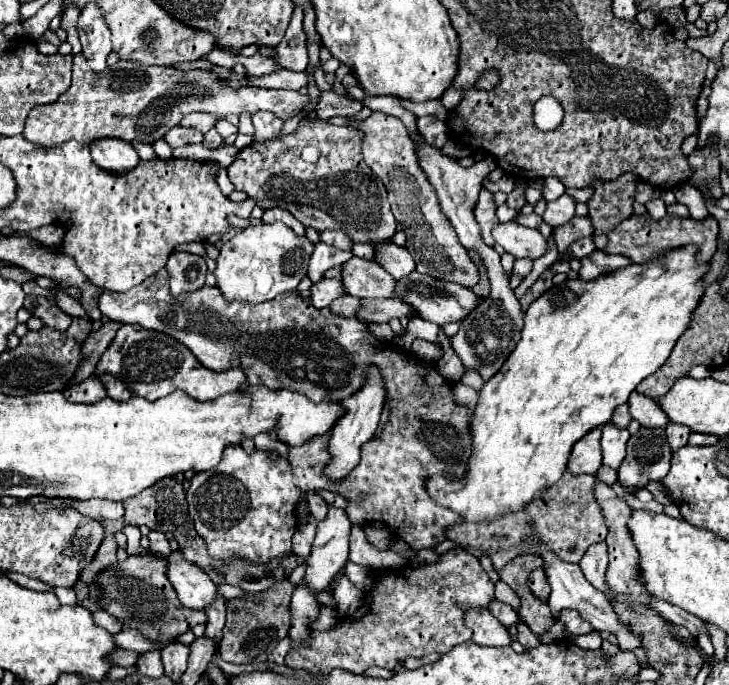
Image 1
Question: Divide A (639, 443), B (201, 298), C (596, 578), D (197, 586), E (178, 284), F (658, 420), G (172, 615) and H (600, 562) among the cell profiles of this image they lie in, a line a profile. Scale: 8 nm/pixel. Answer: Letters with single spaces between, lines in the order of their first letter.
A
B
C H
D
E
F
G

